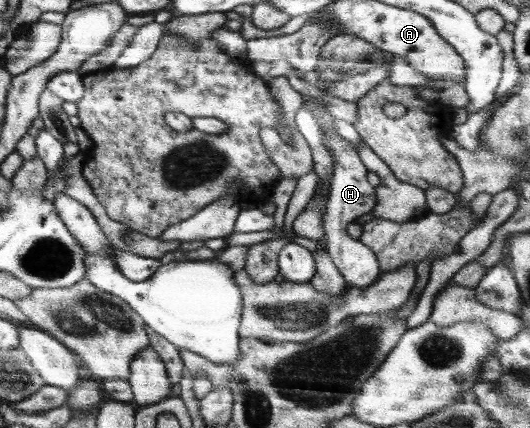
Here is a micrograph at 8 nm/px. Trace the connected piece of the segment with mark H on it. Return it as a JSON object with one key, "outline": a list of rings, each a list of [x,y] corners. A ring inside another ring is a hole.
{"outline":[[[314,97],[305,99],[306,108],[313,112],[313,117],[319,121],[325,133],[325,143],[332,149],[334,174],[330,179],[330,190],[326,201],[326,210],[323,216],[323,227],[326,237],[326,251],[331,257],[332,263],[341,272],[341,275],[349,283],[349,286],[364,288],[375,283],[382,274],[379,261],[372,249],[366,247],[358,239],[353,239],[347,233],[348,225],[360,215],[369,213],[377,203],[375,188],[368,182],[368,169],[360,160],[357,150],[346,139],[335,133],[333,128],[333,116],[326,107]]]}

